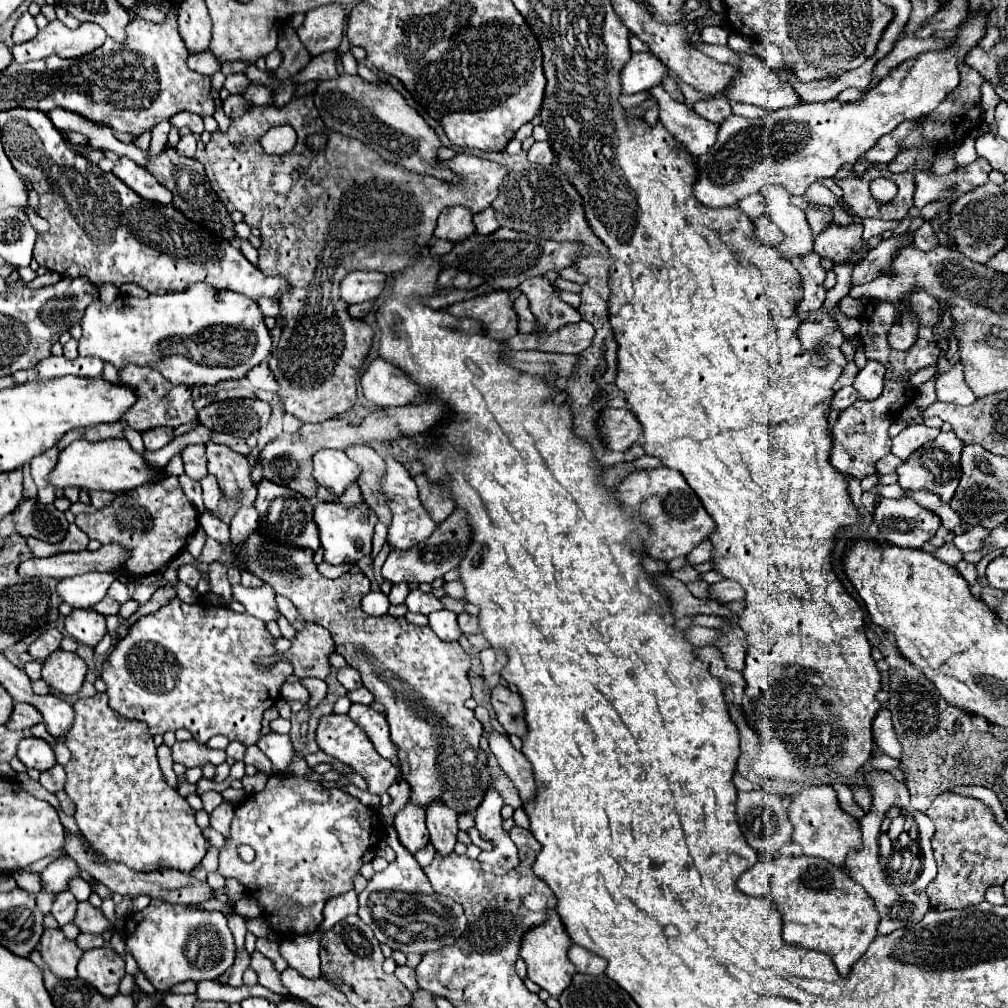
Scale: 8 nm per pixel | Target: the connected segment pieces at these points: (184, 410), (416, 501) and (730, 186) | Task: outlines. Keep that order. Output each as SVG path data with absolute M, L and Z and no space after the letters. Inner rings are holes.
M136 365L124 367L120 371L120 377L122 377L124 383L132 385L136 389L136 395L138 395L136 405L124 415L124 421L132 429L136 429L138 433L148 431L152 427L160 427L160 425L178 427L178 425L192 423L192 421L198 419L198 413L192 407L192 387L188 387L188 385L172 385L158 371L148 369L148 367L136 367Z
M392 457L386 459L386 477L384 477L382 487L388 497L390 511L394 515L392 525L388 527L388 543L396 549L410 549L412 545L428 539L428 535L432 535L432 531L438 527L438 523L432 521L432 517L424 511L420 497L418 497L418 487L414 483L414 479L410 477L410 473L402 467L402 463L398 463Z
M984 9L964 19L952 45L902 61L856 103L840 103L834 99L768 111L762 119L746 119L740 115L726 117L720 125L716 145L696 161L696 199L706 207L730 207L752 193L760 193L766 185L782 185L790 195L804 195L814 181L834 177L844 163L856 163L882 135L894 131L902 121L932 113L938 103L952 93L960 83L958 65L972 47L980 45L988 23L990 13Z

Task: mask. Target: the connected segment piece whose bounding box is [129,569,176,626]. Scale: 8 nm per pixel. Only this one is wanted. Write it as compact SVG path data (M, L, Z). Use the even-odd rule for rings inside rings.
M167 569L163 576L167 581L166 587L155 591L150 600L139 607L139 609L129 618L130 626L142 616L156 612L160 607L168 604L172 599L176 598L176 591L174 589L175 570Z

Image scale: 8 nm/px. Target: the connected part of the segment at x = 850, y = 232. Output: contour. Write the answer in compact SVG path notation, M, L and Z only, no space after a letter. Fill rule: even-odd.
M834 221L814 239L814 251L822 259L834 263L860 263L868 255L868 245L862 241L862 225L836 225ZM852 257L858 257L852 261Z

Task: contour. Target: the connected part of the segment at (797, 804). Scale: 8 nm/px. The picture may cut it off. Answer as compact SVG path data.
M812 785L796 793L788 807L788 819L792 823L792 841L800 845L802 853L808 857L820 857L836 867L844 867L848 851L862 847L862 831L856 819L840 809L836 791L828 785Z

